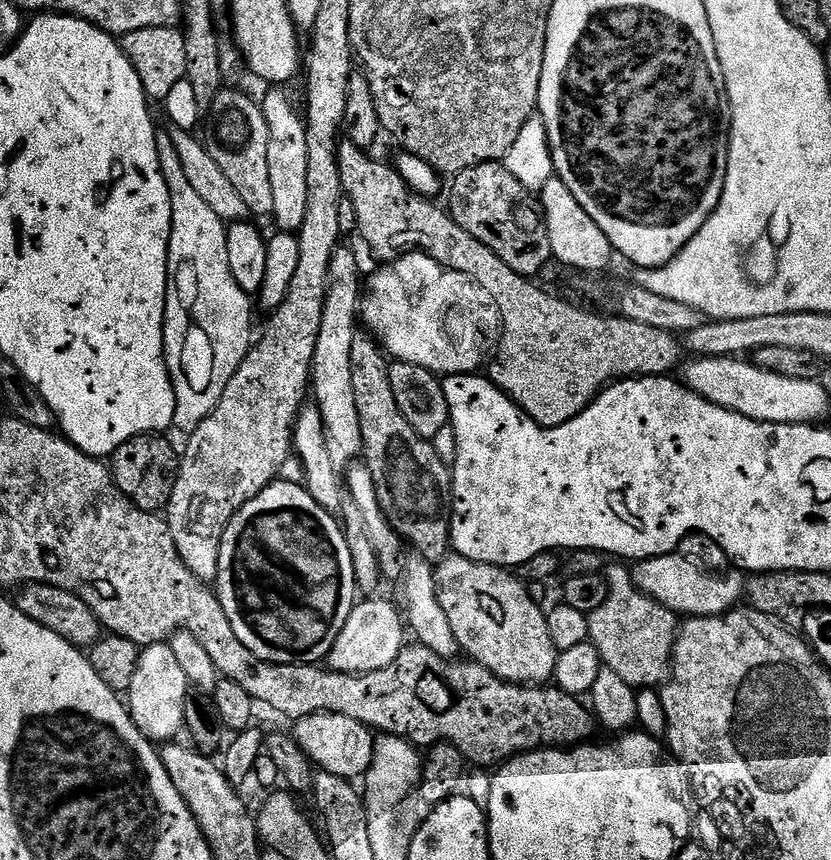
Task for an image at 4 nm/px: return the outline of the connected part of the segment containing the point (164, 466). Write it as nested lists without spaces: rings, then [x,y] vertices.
[[[160,434],[133,436],[125,444],[118,446],[110,457],[112,477],[118,490],[122,490],[122,494],[126,494],[130,502],[147,512],[159,513],[167,509],[168,499],[172,497],[176,485],[176,476],[180,472],[178,448],[164,439],[168,438]]]

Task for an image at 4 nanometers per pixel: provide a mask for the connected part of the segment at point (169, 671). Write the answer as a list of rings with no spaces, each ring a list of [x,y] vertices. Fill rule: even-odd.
[[[167,643],[147,645],[140,653],[138,670],[126,694],[128,712],[146,739],[153,742],[172,742],[184,728],[184,707],[190,683],[178,662],[177,649]]]

